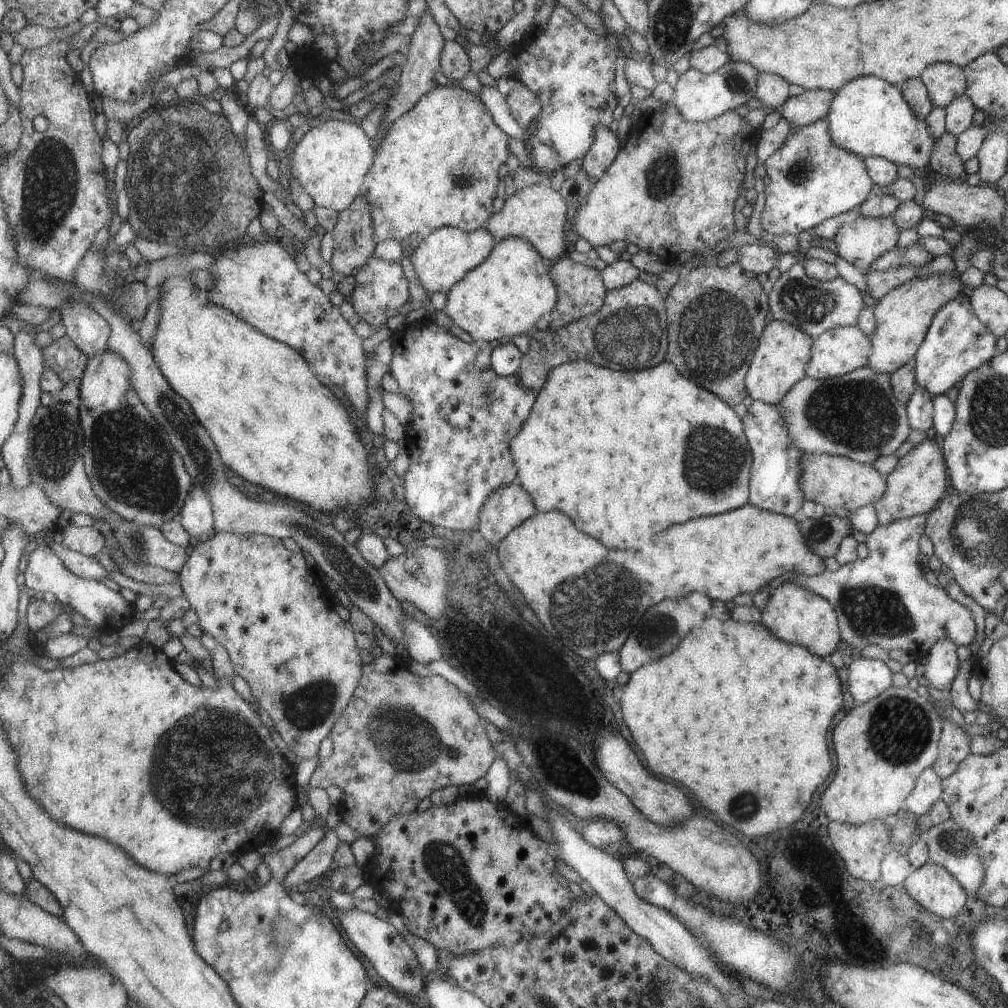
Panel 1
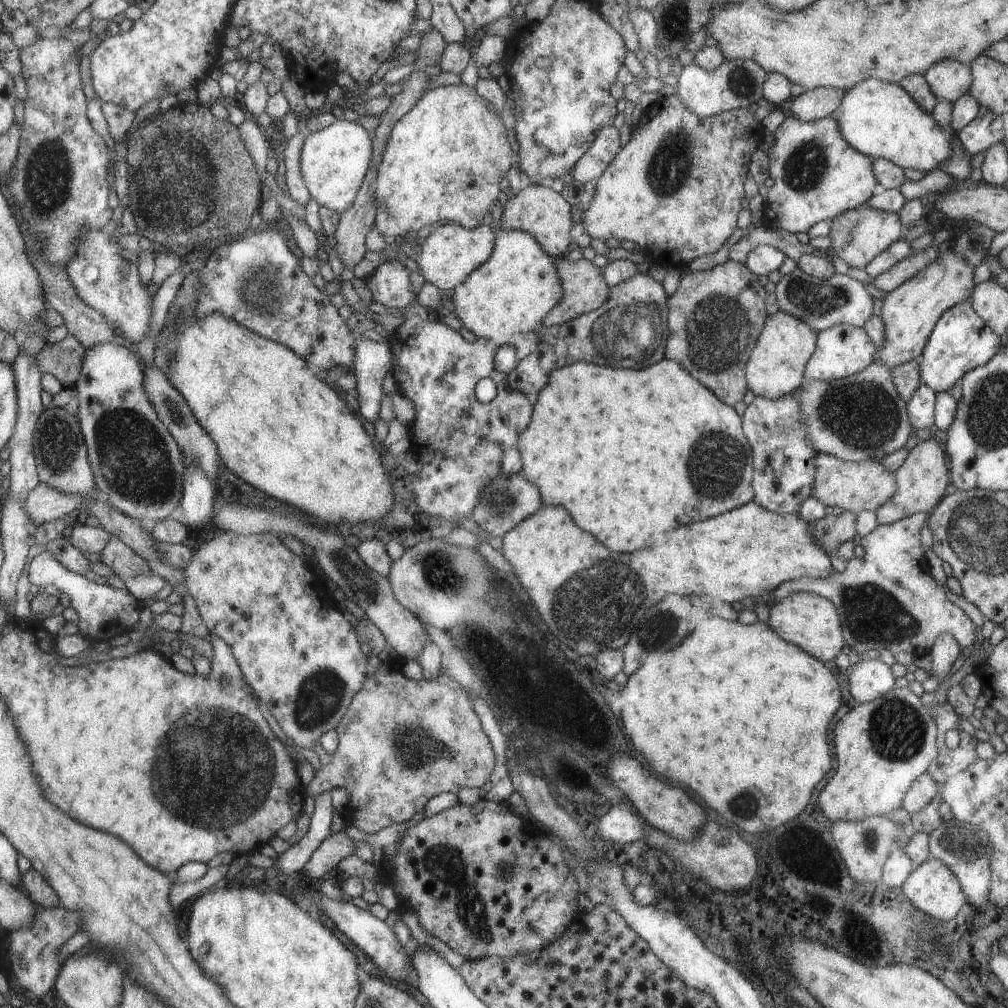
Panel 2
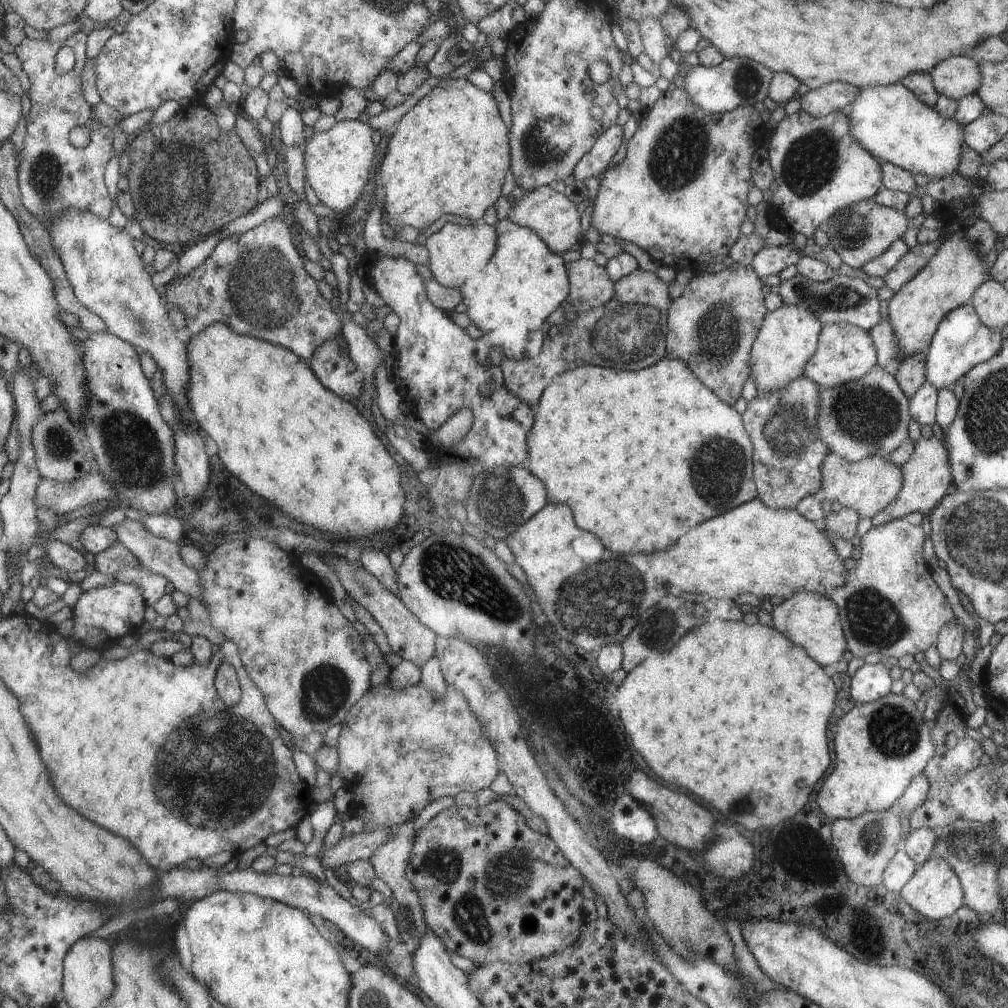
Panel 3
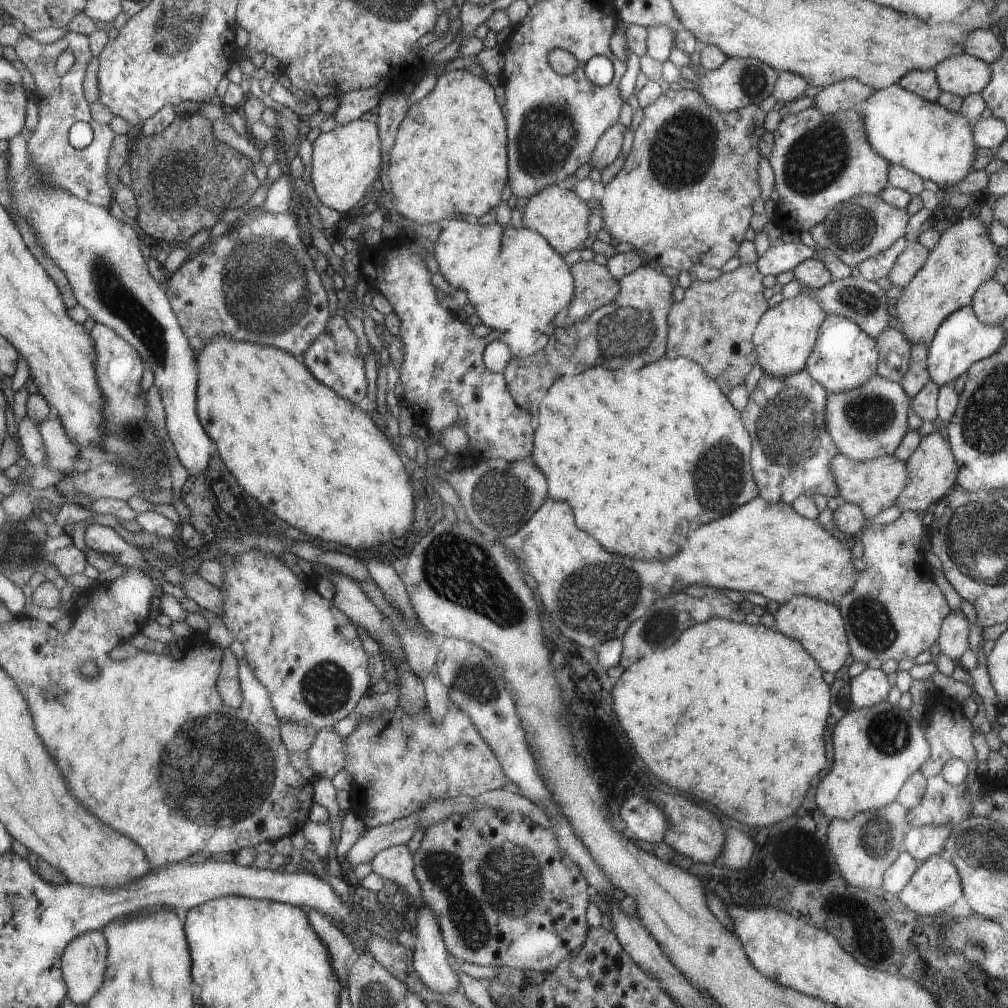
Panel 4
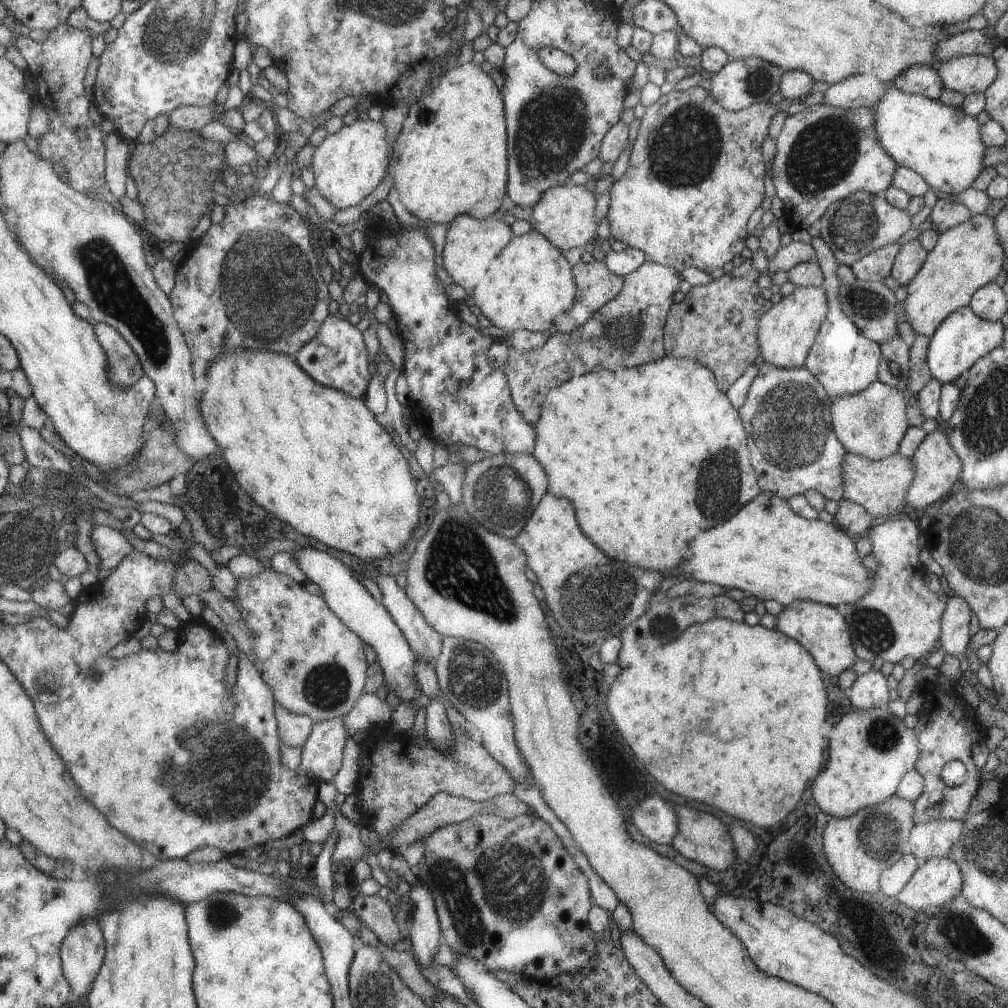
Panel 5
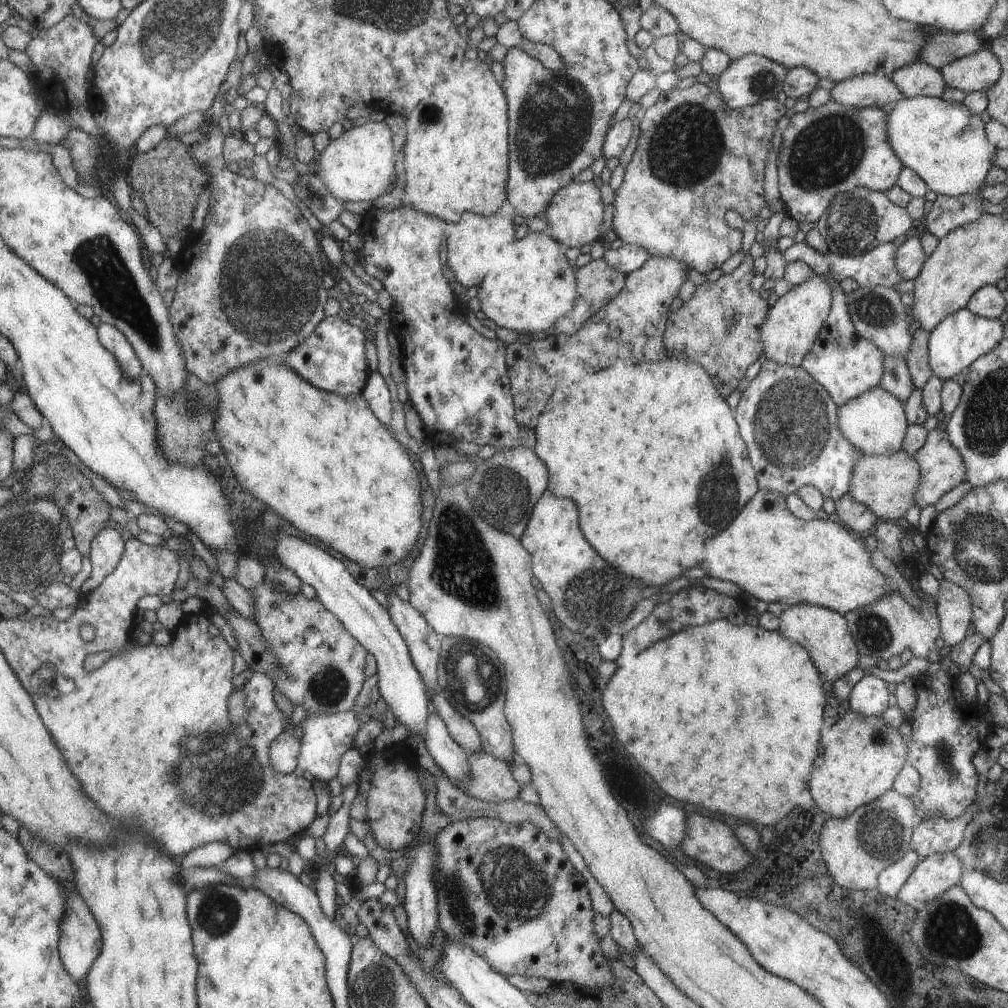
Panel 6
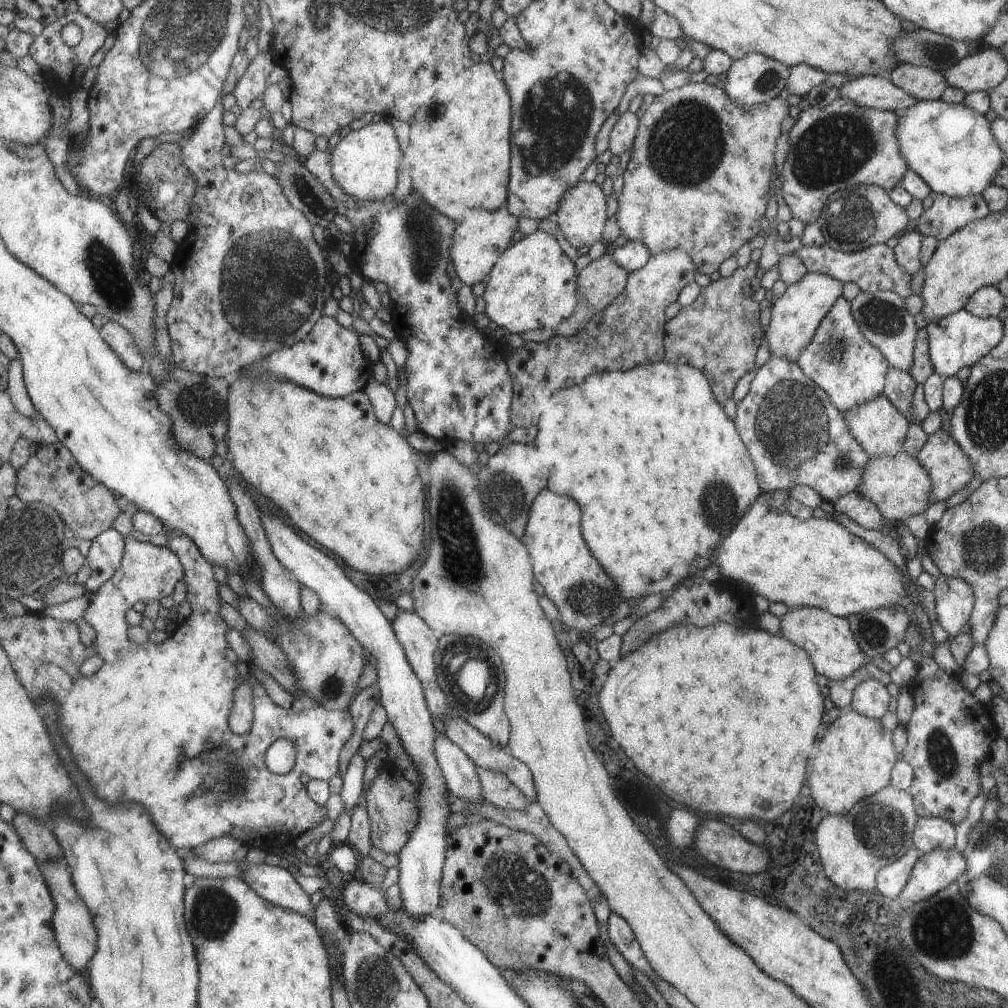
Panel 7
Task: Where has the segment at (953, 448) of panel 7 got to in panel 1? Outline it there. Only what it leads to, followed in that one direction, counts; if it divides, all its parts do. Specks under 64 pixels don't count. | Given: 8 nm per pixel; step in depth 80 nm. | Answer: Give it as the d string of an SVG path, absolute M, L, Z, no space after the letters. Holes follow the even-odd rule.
M925 438L898 458L896 467L887 476L886 492L871 504L876 512L877 524L886 525L897 519L906 519L919 513L927 514L927 510L932 510L945 488L946 466L943 466L944 456L941 456L941 451L933 440Z

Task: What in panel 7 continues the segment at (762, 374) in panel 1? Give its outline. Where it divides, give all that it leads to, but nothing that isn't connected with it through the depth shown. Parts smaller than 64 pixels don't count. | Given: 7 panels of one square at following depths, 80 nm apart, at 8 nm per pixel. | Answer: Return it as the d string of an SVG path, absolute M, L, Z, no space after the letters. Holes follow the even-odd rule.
M806 272L800 279L788 285L768 310L765 340L770 356L787 357L796 361L800 352L810 343L821 319L828 314L837 299L843 295L844 283L825 273Z

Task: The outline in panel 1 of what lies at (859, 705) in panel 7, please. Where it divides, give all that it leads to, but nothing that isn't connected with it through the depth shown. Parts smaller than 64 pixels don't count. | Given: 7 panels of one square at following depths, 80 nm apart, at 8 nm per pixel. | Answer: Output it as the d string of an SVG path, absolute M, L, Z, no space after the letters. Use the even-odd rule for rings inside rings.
M863 657L851 661L846 669L847 688L855 704L867 702L889 688L889 668L878 659Z

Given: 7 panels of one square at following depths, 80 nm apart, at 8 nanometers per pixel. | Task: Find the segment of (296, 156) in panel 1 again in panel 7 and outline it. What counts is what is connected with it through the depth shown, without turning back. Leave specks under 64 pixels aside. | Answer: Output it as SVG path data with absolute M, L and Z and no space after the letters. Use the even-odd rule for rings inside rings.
M384 120L371 121L358 130L342 134L332 150L332 171L337 184L351 196L361 200L384 199L391 195L397 184L399 160L401 150L397 146L393 128Z

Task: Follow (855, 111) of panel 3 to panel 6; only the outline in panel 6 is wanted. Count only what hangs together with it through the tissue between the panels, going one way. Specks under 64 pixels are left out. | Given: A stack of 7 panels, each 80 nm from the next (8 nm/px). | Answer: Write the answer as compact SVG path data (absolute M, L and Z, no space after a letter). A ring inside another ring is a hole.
M905 97L885 109L888 115L887 137L901 164L916 172L936 195L956 197L979 191L987 171L993 165L995 147L987 140L979 115L969 112L961 103L937 97Z

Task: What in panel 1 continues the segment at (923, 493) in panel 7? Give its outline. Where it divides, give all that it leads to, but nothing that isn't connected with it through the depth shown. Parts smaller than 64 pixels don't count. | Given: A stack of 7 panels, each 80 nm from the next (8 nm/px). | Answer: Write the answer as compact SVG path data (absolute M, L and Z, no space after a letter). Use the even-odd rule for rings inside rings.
M805 453L801 458L801 490L805 501L815 501L825 508L845 508L849 512L873 504L886 492L887 478L870 464L835 455Z

